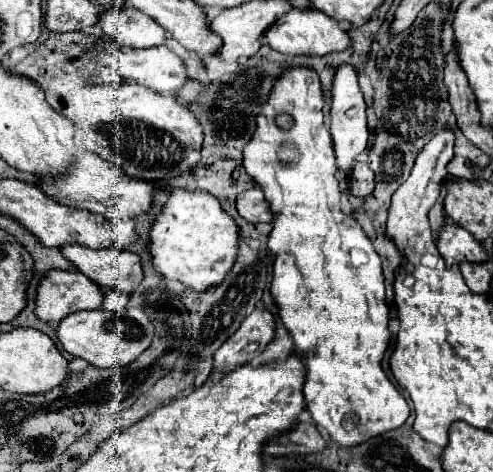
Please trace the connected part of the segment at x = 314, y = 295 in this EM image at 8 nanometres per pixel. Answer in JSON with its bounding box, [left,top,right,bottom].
[243,64,409,448]

